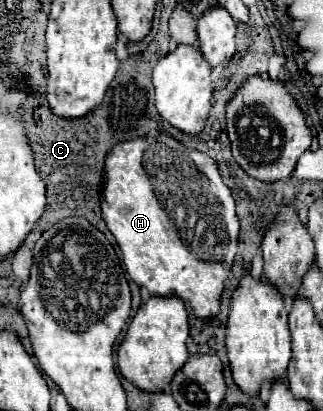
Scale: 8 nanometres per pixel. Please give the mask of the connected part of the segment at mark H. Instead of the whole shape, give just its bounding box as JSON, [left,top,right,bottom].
[103,134,239,320]

